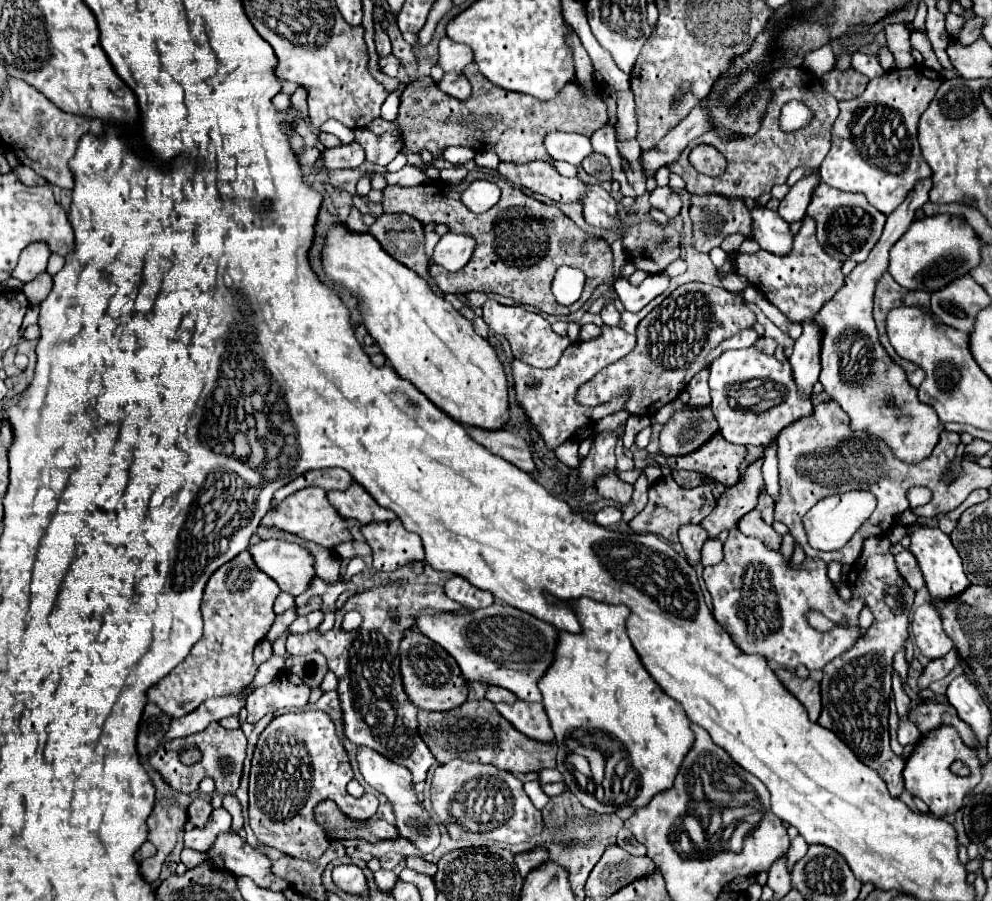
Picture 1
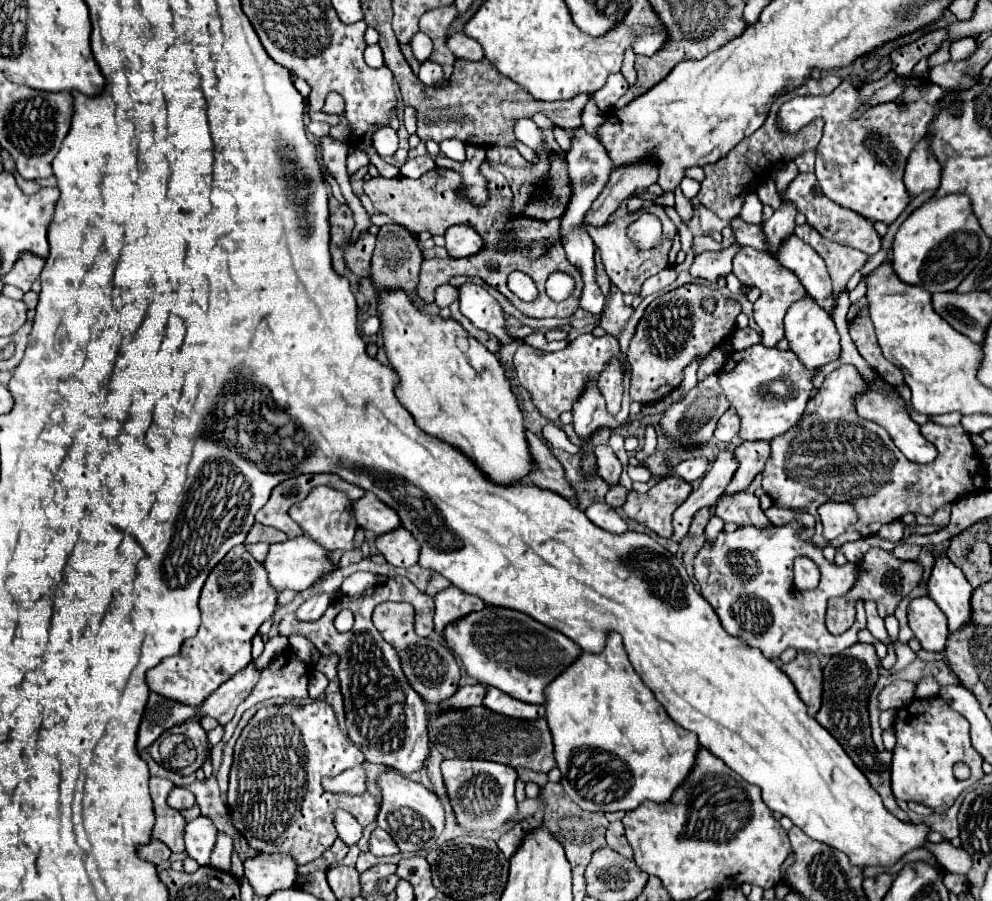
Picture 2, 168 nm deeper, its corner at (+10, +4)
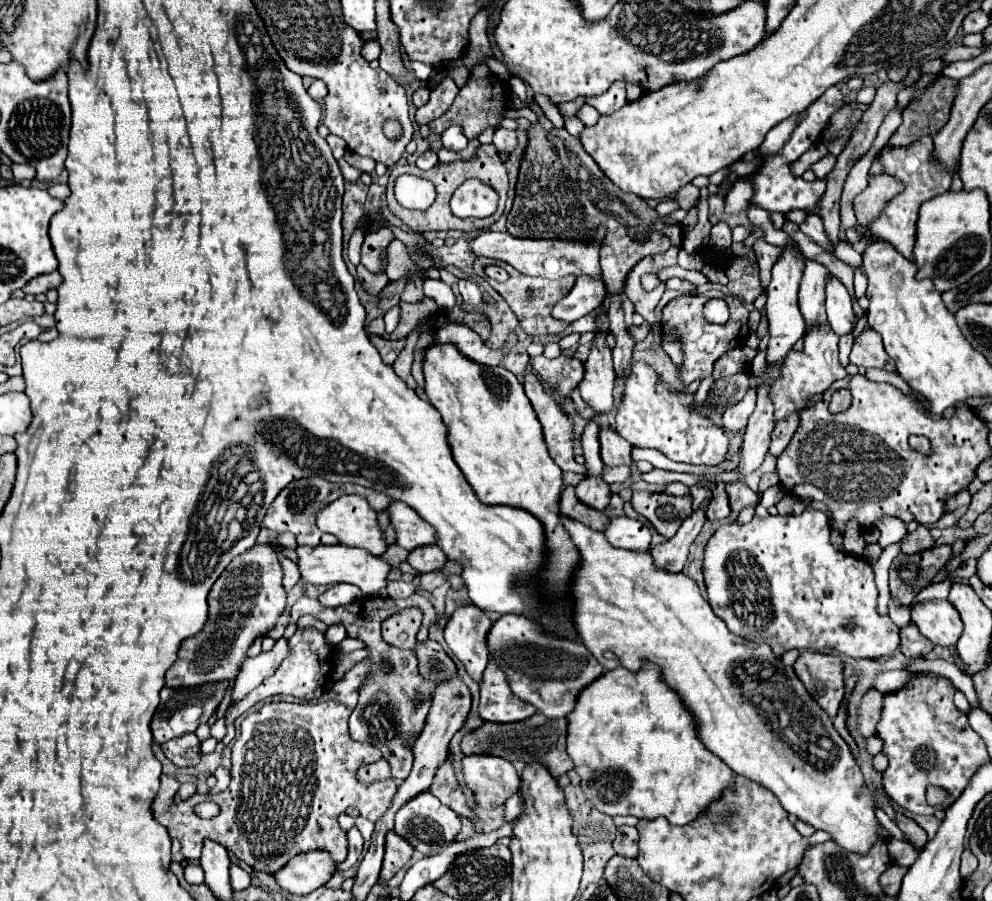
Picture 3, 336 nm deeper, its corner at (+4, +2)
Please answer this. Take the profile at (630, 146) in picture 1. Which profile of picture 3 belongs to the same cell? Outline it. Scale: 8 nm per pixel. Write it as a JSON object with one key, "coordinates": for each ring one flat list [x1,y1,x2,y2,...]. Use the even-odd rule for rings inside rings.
{"coordinates":[[581,105,581,111,577,111,577,117,583,121,585,127,591,127,591,125,597,123,599,113,591,105]]}

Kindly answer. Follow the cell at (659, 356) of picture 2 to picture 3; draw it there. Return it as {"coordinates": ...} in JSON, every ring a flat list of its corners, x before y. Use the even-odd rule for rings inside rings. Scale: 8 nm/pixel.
{"coordinates":[[707,291,703,295,681,295,673,301,669,301,663,309,663,325,667,331,673,331,677,335,683,337,683,345,685,345,685,365,681,367,681,379,685,385,693,383,695,379,705,379,713,373,713,365,715,361,725,355,727,351,731,351,733,347,741,347,745,341,747,341,747,335,749,335,749,327,747,327,747,321,749,321,749,311,745,309,745,305,731,297,731,295,723,295,721,291],[709,299,723,299,727,301,729,309,731,309,731,317,725,325,715,325,715,323,709,323,705,317,703,317,703,307]]}

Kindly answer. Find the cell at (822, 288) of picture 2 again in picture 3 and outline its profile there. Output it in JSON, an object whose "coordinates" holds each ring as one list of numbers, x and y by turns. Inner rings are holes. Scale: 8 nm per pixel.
{"coordinates":[[831,277,825,291,827,291,827,319,833,331,839,337,851,333,855,323,855,313,851,307,851,295,847,293,845,285,837,277]]}

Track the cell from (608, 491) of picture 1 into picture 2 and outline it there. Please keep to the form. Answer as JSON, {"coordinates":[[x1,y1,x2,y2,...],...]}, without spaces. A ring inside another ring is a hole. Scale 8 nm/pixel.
{"coordinates":[[599,445,595,449,595,459,597,459,597,475,603,481,607,481,609,485,617,485,619,483,619,475,621,475,621,463,613,455,611,447]]}

